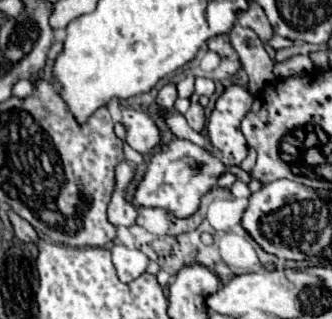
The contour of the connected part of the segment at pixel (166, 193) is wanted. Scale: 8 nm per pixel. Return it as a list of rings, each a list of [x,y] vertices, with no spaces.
[[[175,138],[169,144],[161,146],[147,162],[147,172],[133,192],[135,208],[163,208],[175,218],[191,218],[201,204],[201,198],[217,184],[217,178],[225,172],[225,166],[219,158],[211,156],[205,148]]]

